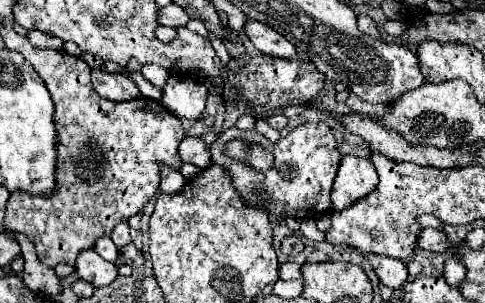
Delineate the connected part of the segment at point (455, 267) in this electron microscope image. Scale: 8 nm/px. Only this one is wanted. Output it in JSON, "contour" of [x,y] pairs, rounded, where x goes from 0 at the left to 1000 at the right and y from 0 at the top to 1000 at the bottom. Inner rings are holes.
{"contour":[[[944,802],[944,809],[932,815],[932,842],[915,868],[915,914],[920,914],[924,941],[932,941],[932,947],[944,947],[948,927],[957,921],[957,901],[961,901],[957,894],[957,875],[948,868],[948,848],[944,848],[944,815],[948,809],[953,802]]]}

